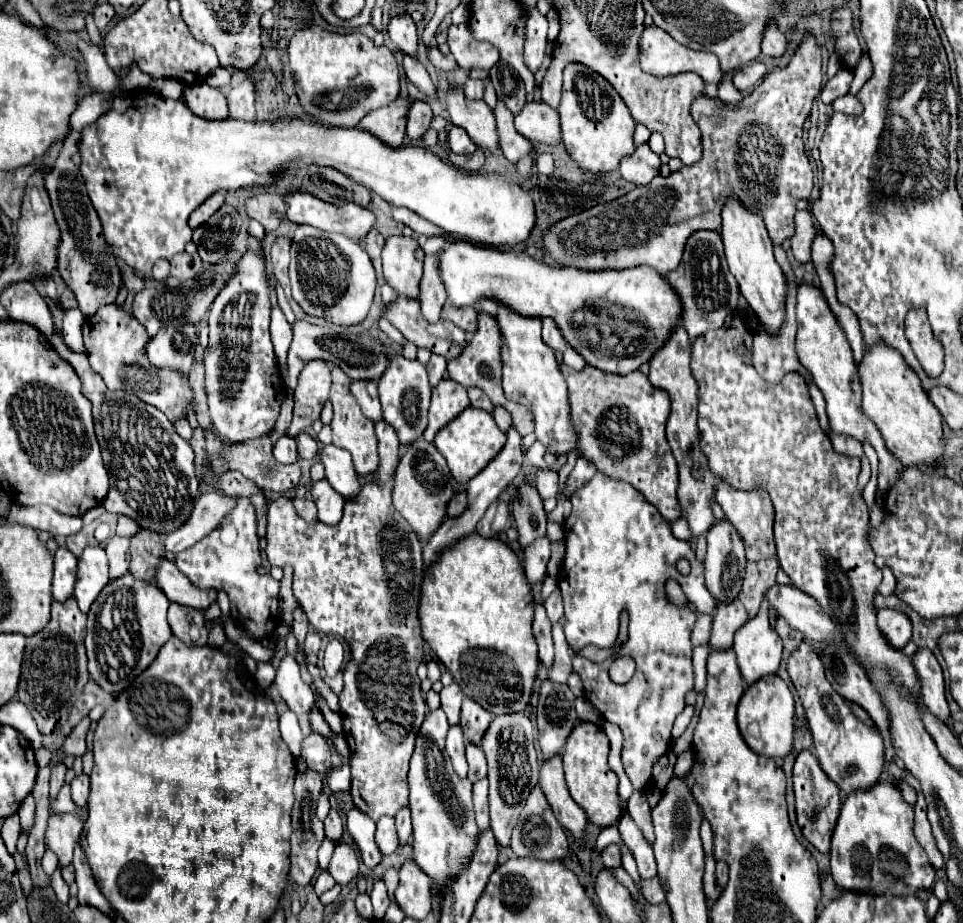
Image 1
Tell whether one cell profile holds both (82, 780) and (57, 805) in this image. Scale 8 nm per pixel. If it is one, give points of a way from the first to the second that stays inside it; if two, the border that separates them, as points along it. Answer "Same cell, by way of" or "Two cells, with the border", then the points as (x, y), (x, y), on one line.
Two cells, with the border (70, 783), (71, 797), (73, 803), (76, 803), (77, 807), (82, 807), (86, 811)

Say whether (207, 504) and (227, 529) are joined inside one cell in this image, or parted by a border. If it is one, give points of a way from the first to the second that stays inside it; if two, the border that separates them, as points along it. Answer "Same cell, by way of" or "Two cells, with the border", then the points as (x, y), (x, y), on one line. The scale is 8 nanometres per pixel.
Two cells, with the border (176, 556), (194, 547), (201, 539), (212, 533), (214, 528), (217, 528), (217, 525), (221, 523), (223, 517), (234, 507), (236, 496)

